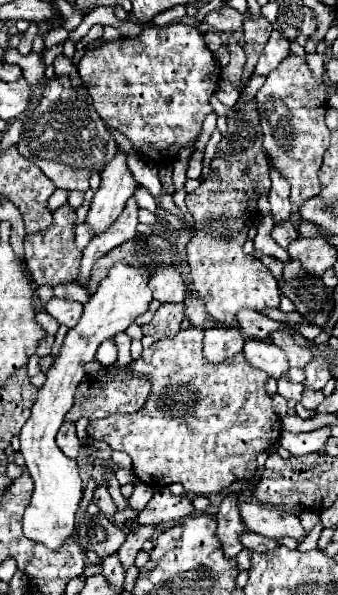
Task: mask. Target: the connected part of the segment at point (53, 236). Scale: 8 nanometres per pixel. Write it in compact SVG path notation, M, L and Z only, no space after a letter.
M68 204L58 208L54 212L54 224L52 228L48 228L46 232L40 234L32 234L26 236L24 240L24 252L26 252L26 262L28 262L28 270L34 278L34 282L38 286L42 284L50 284L56 286L60 282L68 282L74 280L78 274L78 266L80 266L80 256L82 252L78 252L78 248L74 246L74 208L70 208Z

